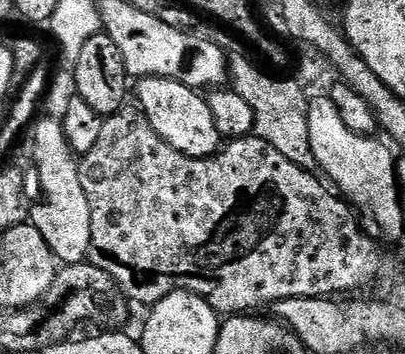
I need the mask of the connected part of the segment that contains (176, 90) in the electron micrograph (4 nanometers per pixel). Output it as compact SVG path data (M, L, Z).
M140 78L137 79L136 86L139 102L137 105L141 113L146 115L148 124L152 124L156 133L171 144L172 148L176 148L182 155L196 159L210 158L218 153L224 139L220 132L216 132L212 111L199 91L167 78Z

